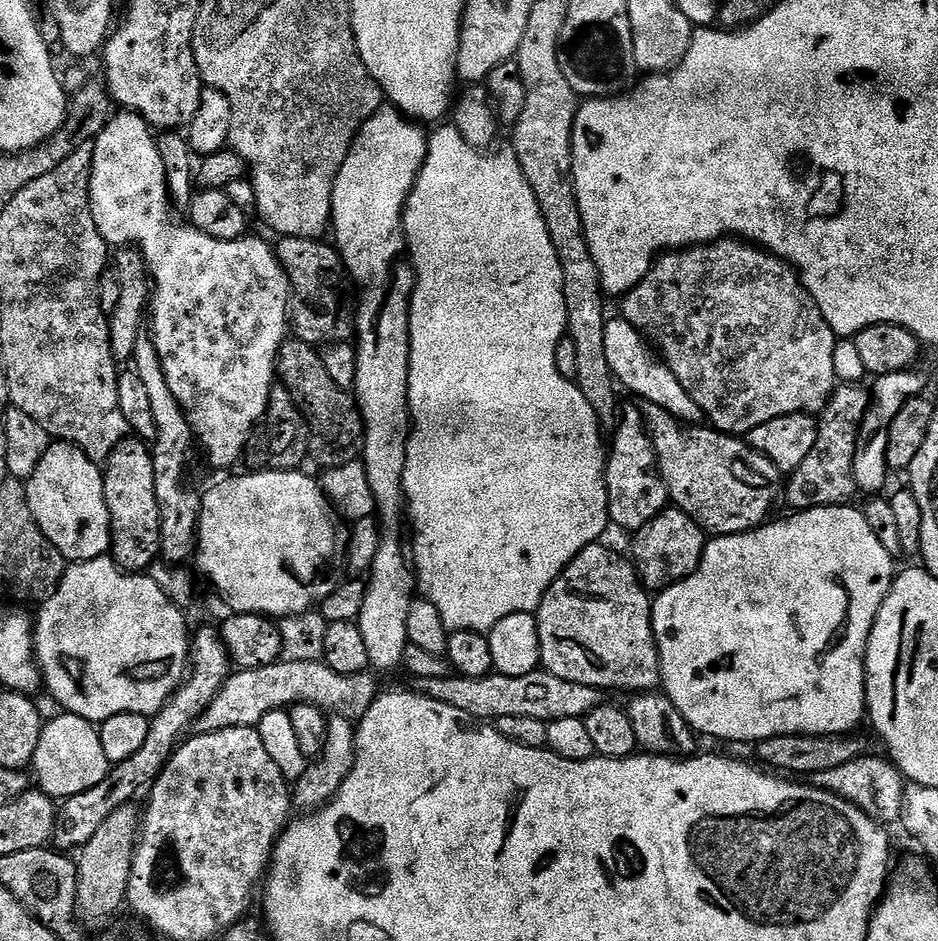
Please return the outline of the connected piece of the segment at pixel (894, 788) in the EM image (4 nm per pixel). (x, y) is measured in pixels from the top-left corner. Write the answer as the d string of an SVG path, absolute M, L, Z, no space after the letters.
M865 754L846 762L846 766L834 766L834 770L822 770L822 774L814 774L810 783L814 788L833 792L846 802L858 806L862 814L884 826L901 819L904 810L904 790L906 781L899 768L883 755Z

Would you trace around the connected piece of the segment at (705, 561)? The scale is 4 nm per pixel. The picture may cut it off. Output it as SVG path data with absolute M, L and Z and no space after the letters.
M841 506L838 508L811 508L805 512L796 512L792 514L789 520L780 520L777 524L773 522L765 523L763 526L752 529L751 532L743 532L742 534L734 534L733 536L717 536L709 539L704 545L704 552L700 556L700 564L696 569L684 580L672 584L669 588L663 589L659 593L660 597L652 600L652 630L656 639L658 648L658 658L660 659L660 684L665 696L670 698L670 702L674 702L674 706L682 714L682 718L686 718L686 722L692 728L692 731L701 737L713 736L716 740L733 740L736 744L755 745L766 738L774 738L782 734L794 734L795 736L842 736L852 734L857 731L856 727L866 720L866 690L864 689L864 655L868 649L868 639L870 638L870 630L876 621L878 610L882 606L882 602L886 598L886 594L892 589L892 581L894 579L894 571L892 572L893 553L886 550L886 546L882 546L882 542L878 542L878 534L874 534L874 530L870 530L870 524L866 522L864 513L856 506Z

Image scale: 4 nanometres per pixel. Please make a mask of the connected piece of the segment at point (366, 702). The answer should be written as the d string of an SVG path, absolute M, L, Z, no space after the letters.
M279 659L270 666L242 668L229 675L214 702L210 702L210 706L206 706L203 714L196 719L194 728L197 733L256 728L266 714L287 710L294 704L309 704L326 714L358 722L382 691L372 675L371 671L338 674L321 661L286 662Z

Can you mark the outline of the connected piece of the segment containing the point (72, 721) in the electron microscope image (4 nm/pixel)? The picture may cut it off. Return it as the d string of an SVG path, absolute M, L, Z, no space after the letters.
M71 714L59 715L45 723L42 730L42 738L38 738L38 750L32 759L34 780L35 783L36 780L40 783L37 784L39 791L45 792L47 796L51 796L57 802L63 801L70 796L82 794L86 790L90 790L90 786L98 786L98 782L102 782L108 776L110 767L106 754L102 750L102 742L100 741L97 725L93 721L81 716L73 716Z

